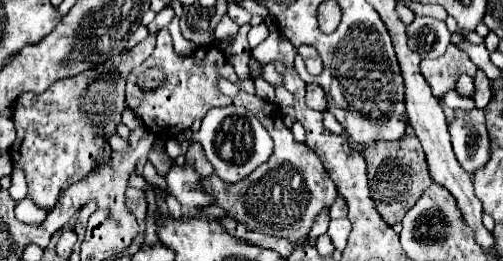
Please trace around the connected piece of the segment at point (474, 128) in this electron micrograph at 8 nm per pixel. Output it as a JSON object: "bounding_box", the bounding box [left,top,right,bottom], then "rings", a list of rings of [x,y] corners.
{"bounding_box":[449,107,487,173],"rings":[[[475,107],[473,111],[457,115],[455,121],[449,123],[449,133],[455,157],[463,169],[473,173],[487,161],[487,129],[481,109]]]}

